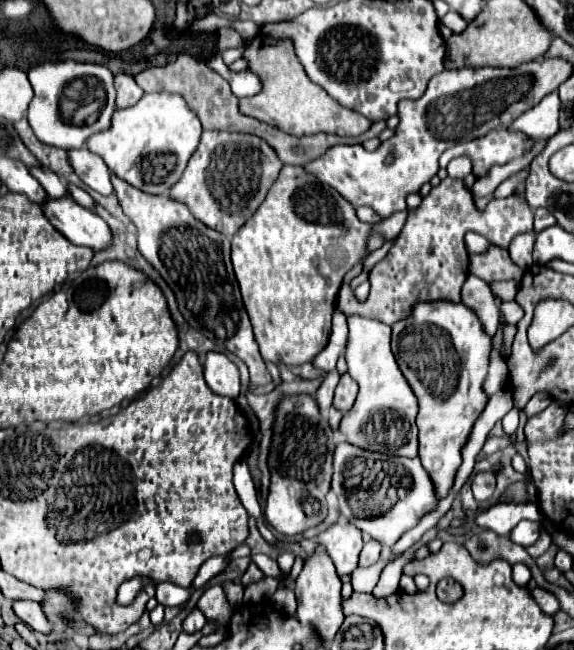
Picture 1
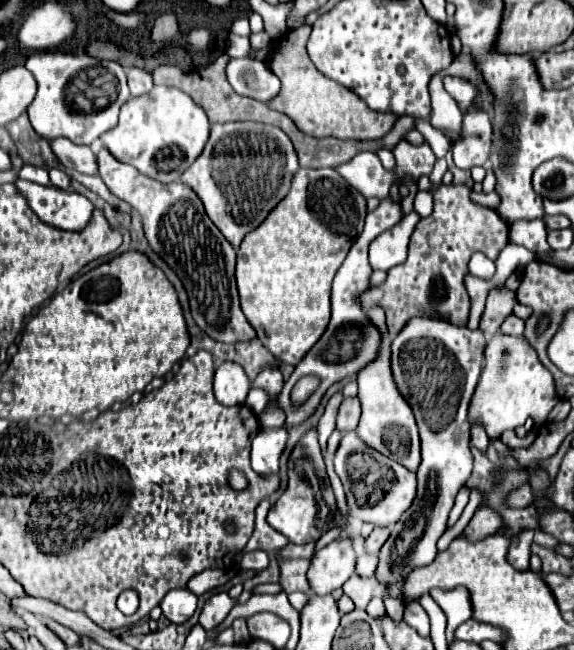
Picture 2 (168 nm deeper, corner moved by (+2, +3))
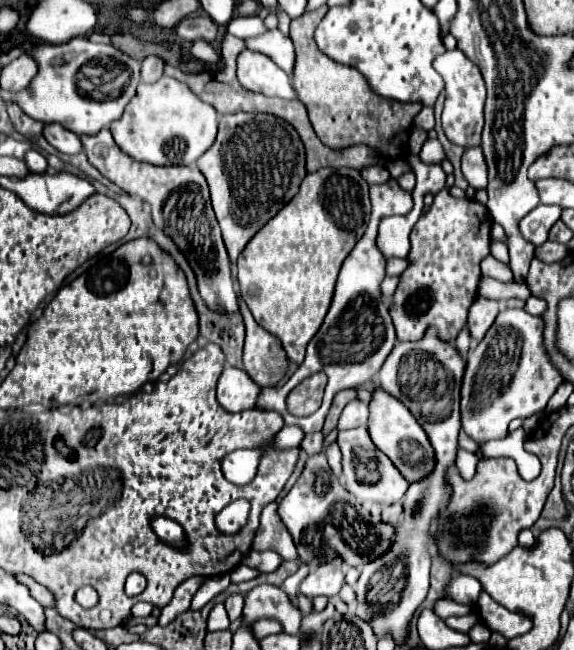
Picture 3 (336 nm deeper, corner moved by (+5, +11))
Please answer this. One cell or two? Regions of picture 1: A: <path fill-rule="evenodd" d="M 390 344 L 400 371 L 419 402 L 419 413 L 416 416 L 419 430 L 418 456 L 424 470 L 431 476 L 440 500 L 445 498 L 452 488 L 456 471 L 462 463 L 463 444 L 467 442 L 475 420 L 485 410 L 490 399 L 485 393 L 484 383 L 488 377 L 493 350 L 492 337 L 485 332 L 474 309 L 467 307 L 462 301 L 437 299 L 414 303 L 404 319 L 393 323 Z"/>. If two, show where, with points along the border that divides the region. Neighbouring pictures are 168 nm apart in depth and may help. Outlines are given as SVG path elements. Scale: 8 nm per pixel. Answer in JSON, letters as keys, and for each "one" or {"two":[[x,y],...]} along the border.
{"A":"one"}

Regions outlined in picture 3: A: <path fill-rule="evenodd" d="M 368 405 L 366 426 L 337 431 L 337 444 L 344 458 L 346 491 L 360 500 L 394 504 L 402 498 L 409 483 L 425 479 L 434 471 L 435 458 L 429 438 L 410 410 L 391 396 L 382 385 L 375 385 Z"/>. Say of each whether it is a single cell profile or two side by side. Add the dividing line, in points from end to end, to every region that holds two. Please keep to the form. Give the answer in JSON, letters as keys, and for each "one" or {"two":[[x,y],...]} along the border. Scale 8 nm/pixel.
{"A":{"two":[[366,426],[371,441],[391,461],[408,483]]}}

